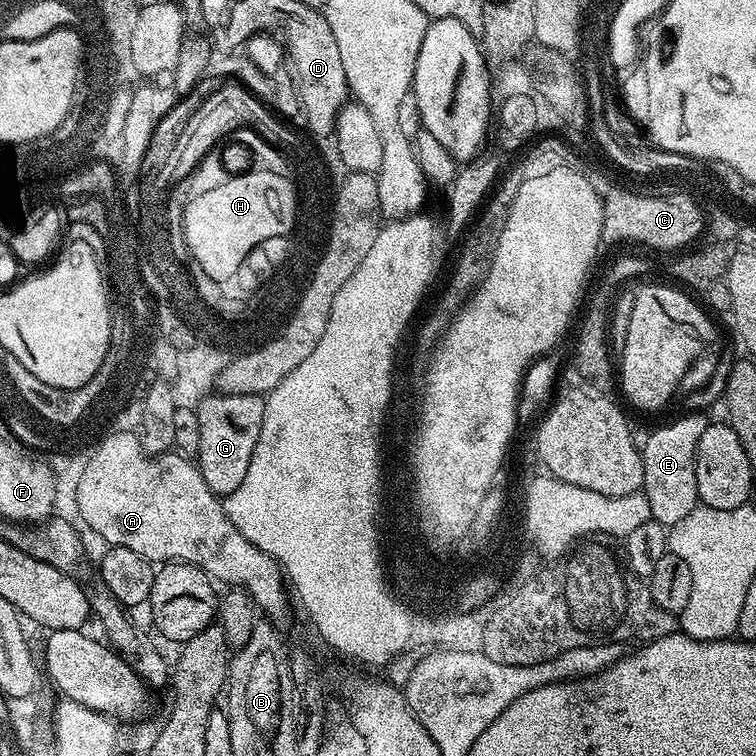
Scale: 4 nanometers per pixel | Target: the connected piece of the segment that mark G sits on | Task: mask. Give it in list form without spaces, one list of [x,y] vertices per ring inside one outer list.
[[[208,394],[195,405],[202,437],[198,445],[198,467],[214,495],[223,498],[242,486],[242,478],[246,478],[246,470],[250,470],[250,458],[258,442],[258,434],[262,434],[264,402],[265,397],[260,394],[234,395],[224,399],[215,399]]]

